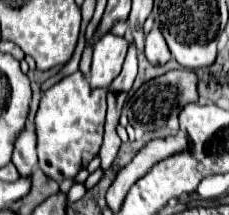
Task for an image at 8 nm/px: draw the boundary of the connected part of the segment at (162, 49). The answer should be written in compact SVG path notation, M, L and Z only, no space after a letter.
M153 26L151 32L145 36L145 56L151 64L165 64L171 58L165 38L161 36L161 30L157 26Z

